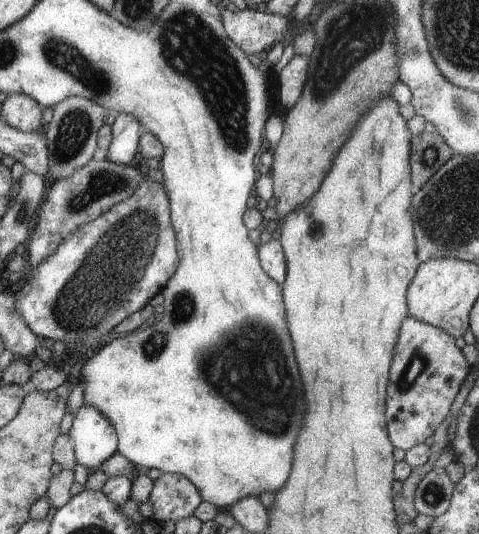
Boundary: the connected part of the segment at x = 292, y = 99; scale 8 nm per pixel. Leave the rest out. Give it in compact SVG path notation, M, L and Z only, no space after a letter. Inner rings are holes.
M295 54L279 73L278 95L274 99L278 100L282 110L288 111L300 98L306 84L309 64L309 56Z

